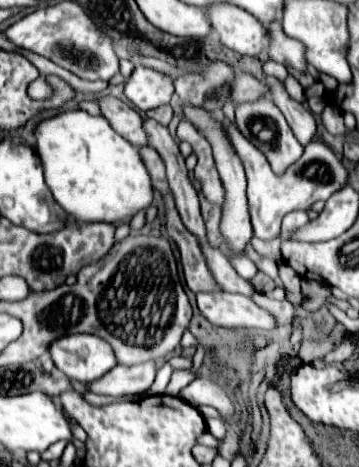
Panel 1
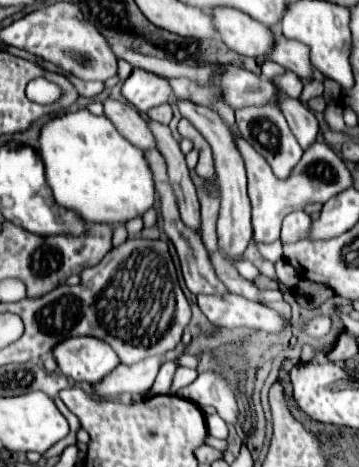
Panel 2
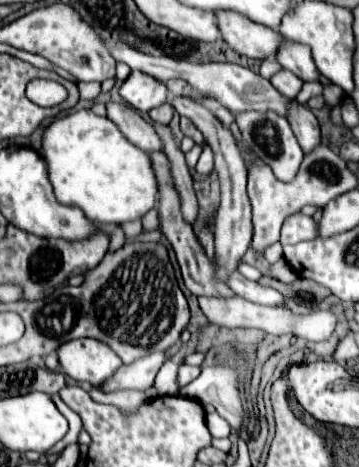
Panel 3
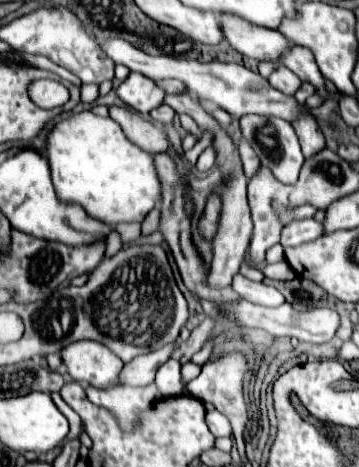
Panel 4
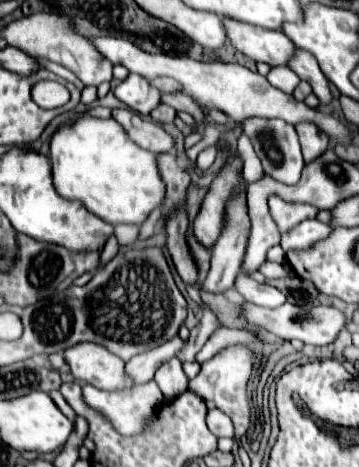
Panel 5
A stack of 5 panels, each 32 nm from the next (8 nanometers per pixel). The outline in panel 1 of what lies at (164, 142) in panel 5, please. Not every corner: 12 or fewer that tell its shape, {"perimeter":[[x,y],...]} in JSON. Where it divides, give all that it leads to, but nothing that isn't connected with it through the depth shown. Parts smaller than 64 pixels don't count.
{"perimeter":[[114,96],[96,100],[100,114],[134,146],[146,146],[142,116]]}

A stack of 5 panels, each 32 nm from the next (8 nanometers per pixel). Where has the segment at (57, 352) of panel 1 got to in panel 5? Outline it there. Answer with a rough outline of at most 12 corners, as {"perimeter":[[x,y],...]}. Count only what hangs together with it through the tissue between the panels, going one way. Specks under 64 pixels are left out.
{"perimeter":[[74,344],[64,360],[100,390],[132,386],[124,360],[100,344]]}

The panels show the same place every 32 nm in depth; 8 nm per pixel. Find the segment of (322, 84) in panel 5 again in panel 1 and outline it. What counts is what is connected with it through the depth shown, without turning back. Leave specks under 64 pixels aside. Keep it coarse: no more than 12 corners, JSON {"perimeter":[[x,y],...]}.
{"perimeter":[[268,24],[270,60],[306,70],[304,46]]}

